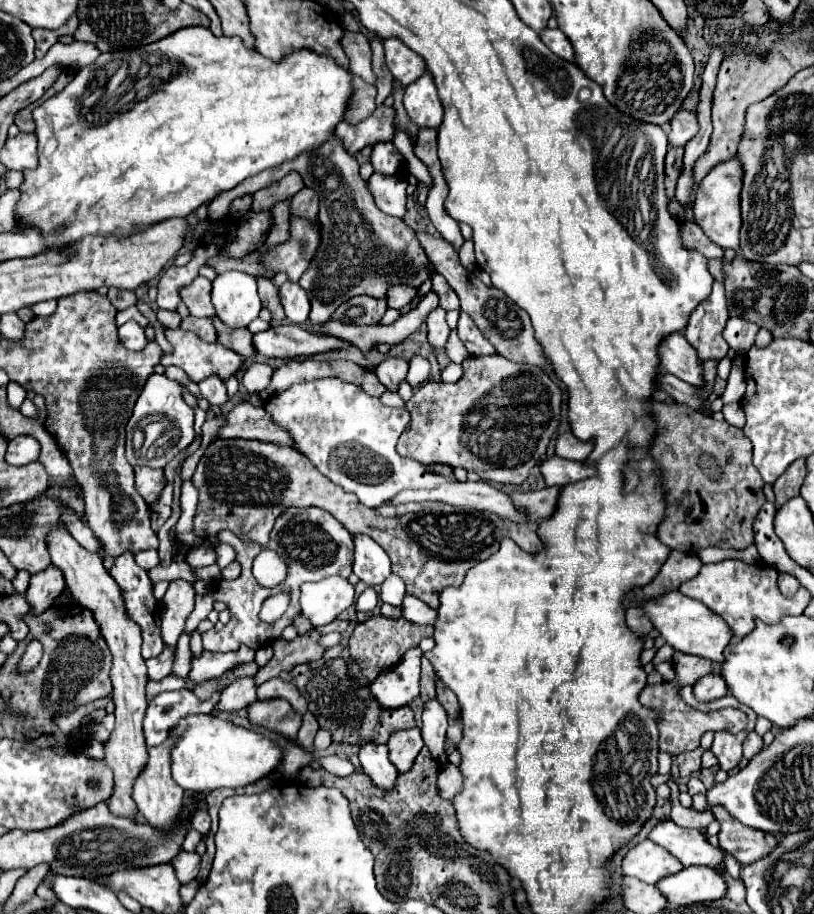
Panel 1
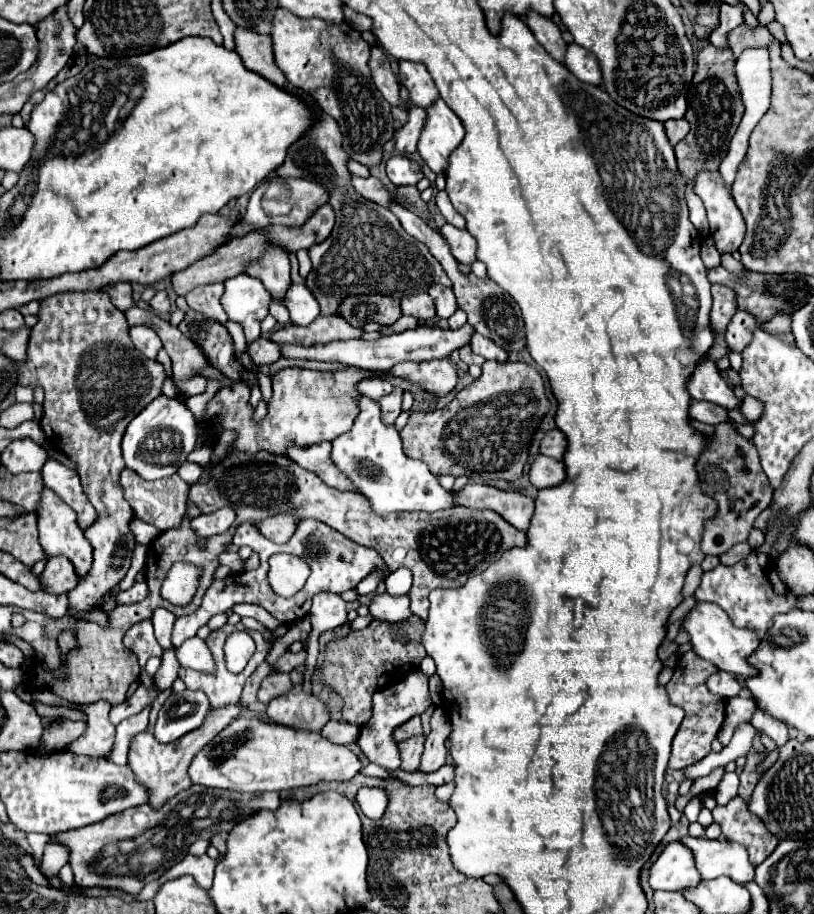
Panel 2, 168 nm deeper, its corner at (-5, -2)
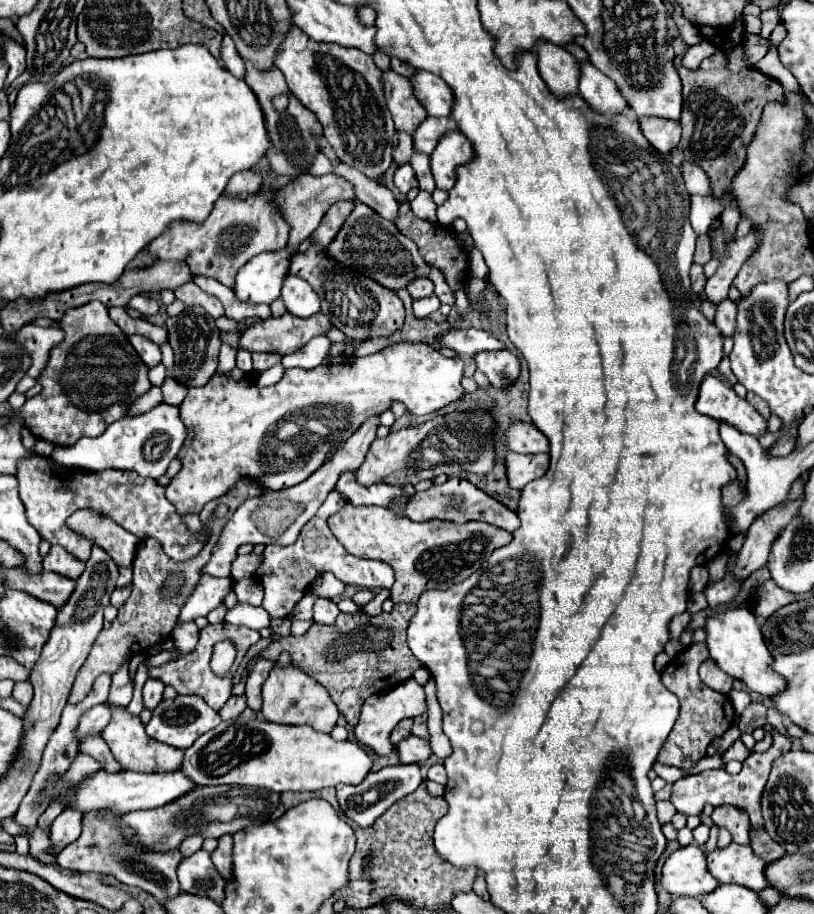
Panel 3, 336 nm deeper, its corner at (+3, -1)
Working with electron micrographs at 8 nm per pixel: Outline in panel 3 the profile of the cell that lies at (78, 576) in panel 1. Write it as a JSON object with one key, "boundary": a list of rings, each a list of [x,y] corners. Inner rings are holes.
{"boundary":[[[34,453],[30,459],[18,463],[16,479],[20,485],[20,499],[26,507],[26,517],[30,525],[40,533],[44,541],[48,541],[50,545],[62,545],[70,555],[78,557],[80,561],[86,561],[90,557],[90,549],[94,543],[90,539],[80,537],[66,525],[66,519],[76,509],[91,509],[102,513],[103,516],[112,517],[118,525],[134,533],[138,539],[158,539],[164,547],[164,553],[174,561],[190,559],[198,555],[204,547],[204,537],[196,539],[180,521],[180,515],[176,513],[174,505],[170,505],[170,501],[166,499],[166,487],[162,487],[154,479],[140,477],[134,471],[66,471],[66,467],[56,465],[50,457],[38,457]]]}

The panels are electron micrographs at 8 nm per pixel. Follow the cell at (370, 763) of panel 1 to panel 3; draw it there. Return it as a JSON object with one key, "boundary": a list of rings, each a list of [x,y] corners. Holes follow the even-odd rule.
{"boundary":[[[414,679],[398,683],[394,689],[386,693],[374,693],[370,695],[364,705],[362,705],[362,715],[358,725],[354,727],[354,735],[360,745],[370,747],[378,757],[388,757],[394,751],[394,745],[390,743],[390,733],[392,729],[406,717],[416,717],[426,711],[426,701],[424,701],[424,689],[418,685]]]}

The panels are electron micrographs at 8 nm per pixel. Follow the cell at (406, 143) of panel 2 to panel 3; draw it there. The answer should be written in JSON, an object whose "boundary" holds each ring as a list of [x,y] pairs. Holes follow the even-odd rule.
{"boundary":[[[426,117],[426,121],[422,121],[422,125],[418,125],[418,129],[414,131],[412,139],[414,139],[414,149],[418,153],[432,153],[432,149],[436,147],[438,139],[448,131],[448,129],[456,129],[456,123],[450,117]]]}

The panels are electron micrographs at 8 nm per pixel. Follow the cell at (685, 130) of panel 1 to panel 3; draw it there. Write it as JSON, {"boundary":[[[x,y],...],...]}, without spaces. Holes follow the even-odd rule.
{"boundary":[[[642,117],[640,125],[642,125],[642,133],[650,141],[650,145],[664,155],[668,155],[670,149],[674,149],[680,141],[682,127],[678,121],[660,119],[660,117]]]}

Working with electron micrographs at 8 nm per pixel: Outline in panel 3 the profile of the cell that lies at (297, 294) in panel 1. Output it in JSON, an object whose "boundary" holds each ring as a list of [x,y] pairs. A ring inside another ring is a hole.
{"boundary":[[[288,275],[282,285],[282,299],[286,303],[288,313],[296,317],[312,317],[320,311],[320,299],[312,291],[312,287],[294,275]]]}

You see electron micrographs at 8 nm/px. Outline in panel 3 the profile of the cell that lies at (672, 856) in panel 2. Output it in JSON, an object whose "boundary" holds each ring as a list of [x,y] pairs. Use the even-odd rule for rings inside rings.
{"boundary":[[[694,843],[680,847],[666,859],[660,883],[674,897],[698,897],[718,887],[718,881],[706,869],[706,853]]]}

